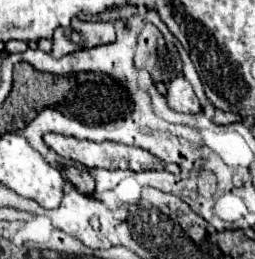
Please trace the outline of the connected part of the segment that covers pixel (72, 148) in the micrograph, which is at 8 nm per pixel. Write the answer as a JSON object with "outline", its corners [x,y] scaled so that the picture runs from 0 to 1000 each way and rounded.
{"outline":[[[180,517],[173,525],[173,548],[220,579],[220,595],[235,595],[243,610],[267,610],[267,618],[290,618],[290,625],[314,625],[329,633],[337,649],[424,649],[424,656],[463,656],[463,649],[510,649],[525,664],[557,664],[557,656],[659,656],[675,672],[698,672],[706,649],[698,633],[651,633],[635,625],[627,610],[596,602],[580,579],[557,579],[541,564],[502,564],[502,556],[478,556],[478,548],[439,548],[439,541],[416,541],[416,548],[361,548],[361,541],[306,541],[306,533],[282,533],[282,525],[243,525],[243,517]]]}

